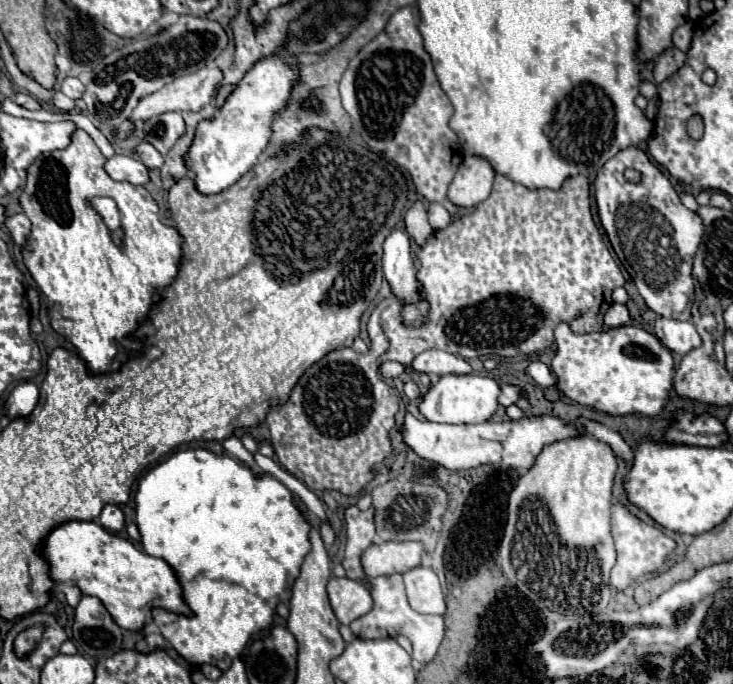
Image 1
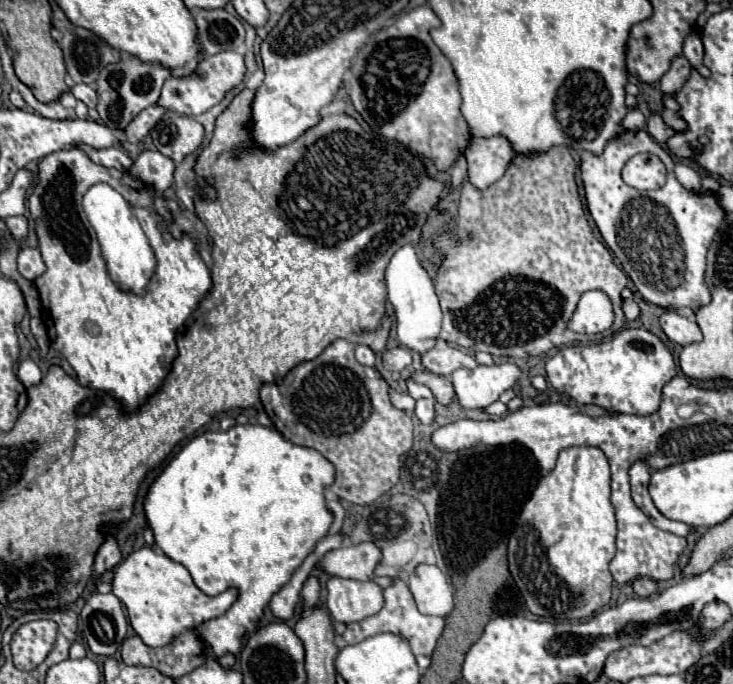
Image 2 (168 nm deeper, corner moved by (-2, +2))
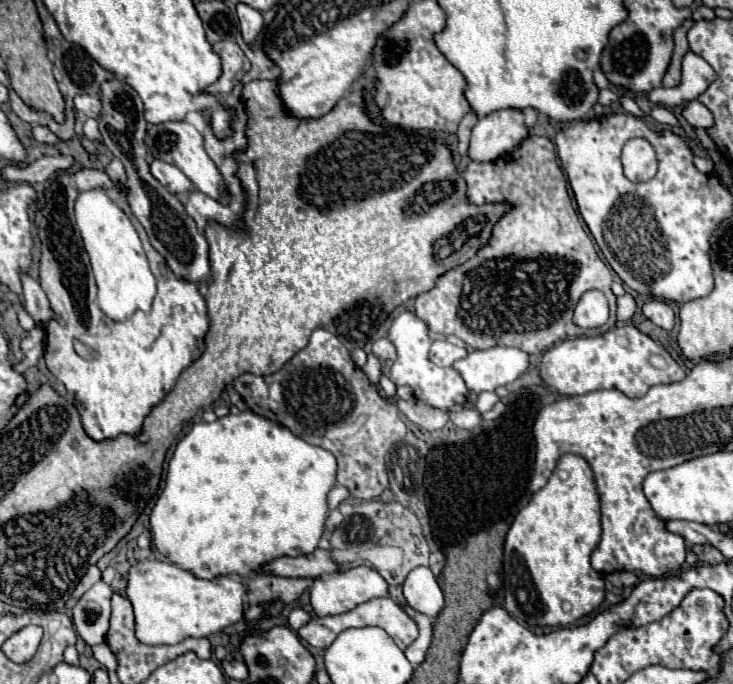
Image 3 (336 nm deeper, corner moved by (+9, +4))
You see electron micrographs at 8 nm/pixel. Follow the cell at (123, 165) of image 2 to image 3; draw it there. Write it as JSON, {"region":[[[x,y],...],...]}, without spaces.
{"region":[[[36,125],[36,127],[32,127],[32,135],[34,135],[34,139],[38,141],[38,143],[48,143],[48,145],[54,145],[54,143],[58,143],[58,137],[50,131],[50,129],[46,129],[46,127],[40,127],[40,125]]]}

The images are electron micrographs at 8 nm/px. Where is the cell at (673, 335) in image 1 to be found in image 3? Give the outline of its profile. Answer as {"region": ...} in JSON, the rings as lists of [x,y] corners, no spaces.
{"region":[[[650,299],[642,305],[642,313],[646,319],[650,319],[652,323],[656,323],[658,327],[670,331],[674,327],[674,311],[672,307],[666,303],[666,301],[660,301],[660,299]]]}

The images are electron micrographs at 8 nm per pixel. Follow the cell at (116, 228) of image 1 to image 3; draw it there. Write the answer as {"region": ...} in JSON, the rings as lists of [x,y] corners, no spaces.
{"region":[[[90,189],[78,195],[74,215],[84,249],[92,263],[102,313],[114,321],[124,321],[136,309],[148,311],[156,295],[156,279],[148,267],[140,237],[126,213],[120,211],[120,207],[116,207],[116,203],[112,203],[104,191]]]}

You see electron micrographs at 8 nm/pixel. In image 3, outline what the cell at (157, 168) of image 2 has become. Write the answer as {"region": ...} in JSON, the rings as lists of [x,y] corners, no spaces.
{"region":[[[156,159],[150,165],[150,171],[174,195],[178,195],[178,193],[190,193],[194,189],[192,187],[192,181],[178,167],[172,167],[170,163],[164,163],[164,161],[158,161]]]}

